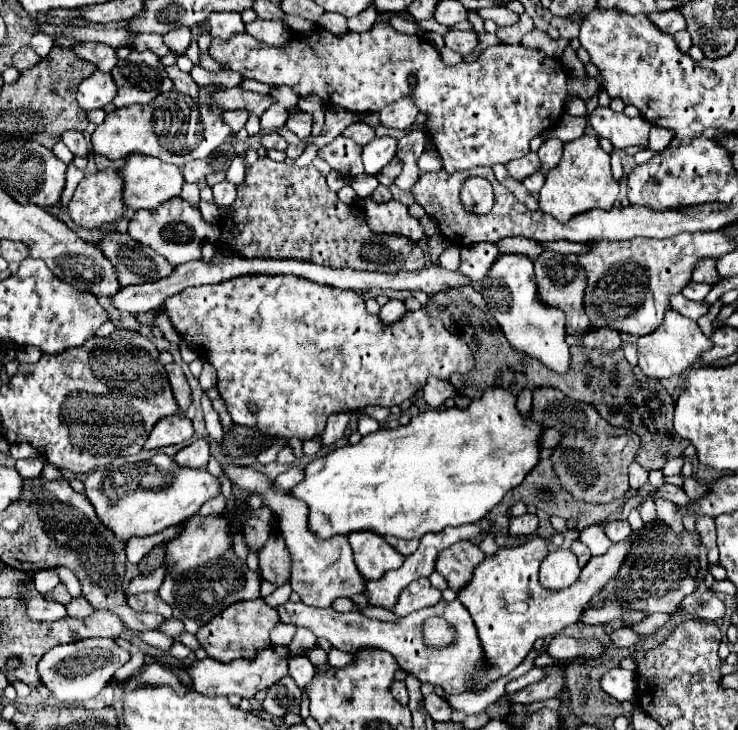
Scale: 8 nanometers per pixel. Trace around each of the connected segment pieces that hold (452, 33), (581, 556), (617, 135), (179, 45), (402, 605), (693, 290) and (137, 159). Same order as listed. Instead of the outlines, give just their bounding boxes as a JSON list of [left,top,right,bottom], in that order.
[[445,30,477,56],[571,540,591,568],[589,106,651,150],[165,28,191,54],[393,578,441,618],[683,282,711,300],[119,154,183,210]]

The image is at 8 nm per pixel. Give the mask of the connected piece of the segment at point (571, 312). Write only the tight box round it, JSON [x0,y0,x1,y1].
[535,252,589,334]

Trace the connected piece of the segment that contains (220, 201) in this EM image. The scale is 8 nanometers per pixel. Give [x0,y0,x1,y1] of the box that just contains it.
[213,182,237,208]

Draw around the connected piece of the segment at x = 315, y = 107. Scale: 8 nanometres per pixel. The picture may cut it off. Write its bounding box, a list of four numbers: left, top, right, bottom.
[299,95,326,136]

